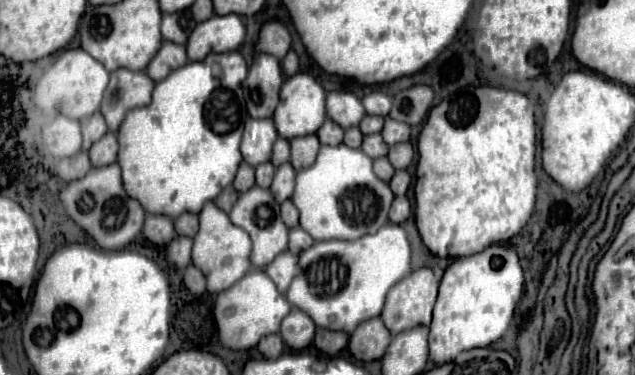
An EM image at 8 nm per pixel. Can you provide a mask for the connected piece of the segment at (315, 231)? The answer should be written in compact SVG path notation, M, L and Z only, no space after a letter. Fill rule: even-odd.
M345 144L339 146L321 146L317 160L307 170L299 170L295 178L295 192L293 204L301 214L301 228L307 230L313 240L355 240L363 234L373 234L383 224L387 224L387 212L393 202L393 192L387 182L379 180L373 174L373 160L363 154L361 148L347 148Z

